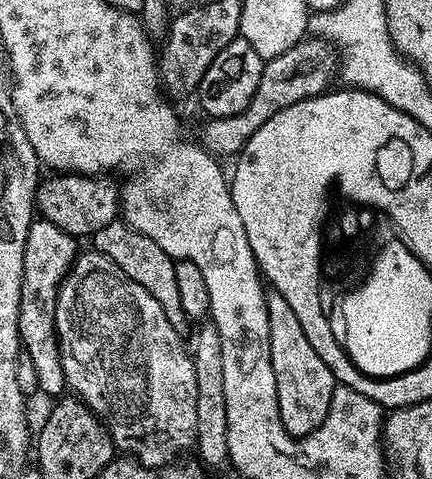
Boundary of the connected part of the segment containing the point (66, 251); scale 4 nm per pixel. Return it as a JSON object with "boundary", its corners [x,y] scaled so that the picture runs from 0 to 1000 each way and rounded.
{"boundary":[[[100,455],[76,457],[60,489],[60,518],[51,530],[51,605],[42,639],[42,697],[53,741],[79,764],[95,820],[139,831],[150,825],[153,804],[139,754],[139,718],[130,712],[130,616],[148,576],[167,559],[181,532],[178,503],[153,489],[125,463]]]}

